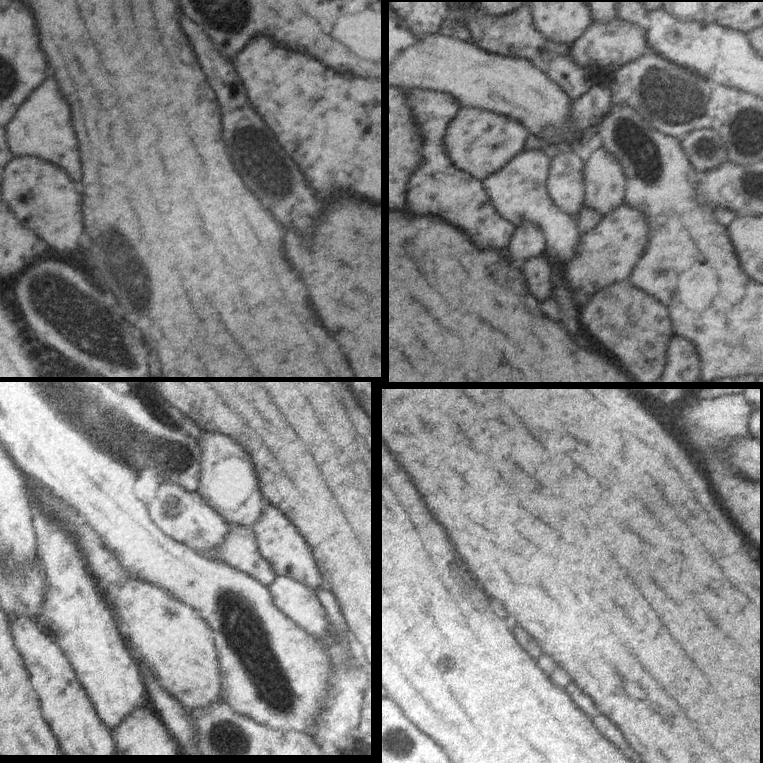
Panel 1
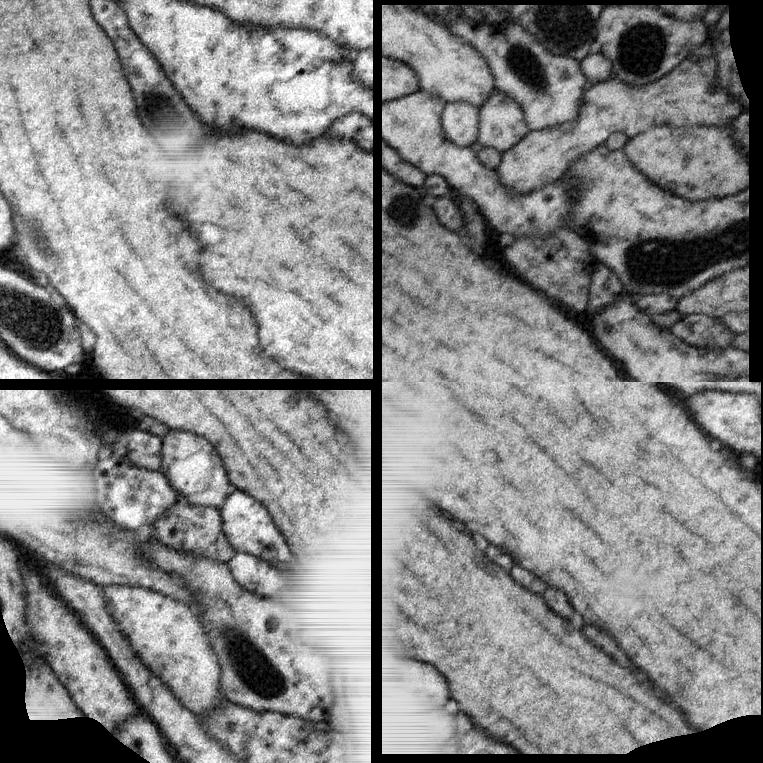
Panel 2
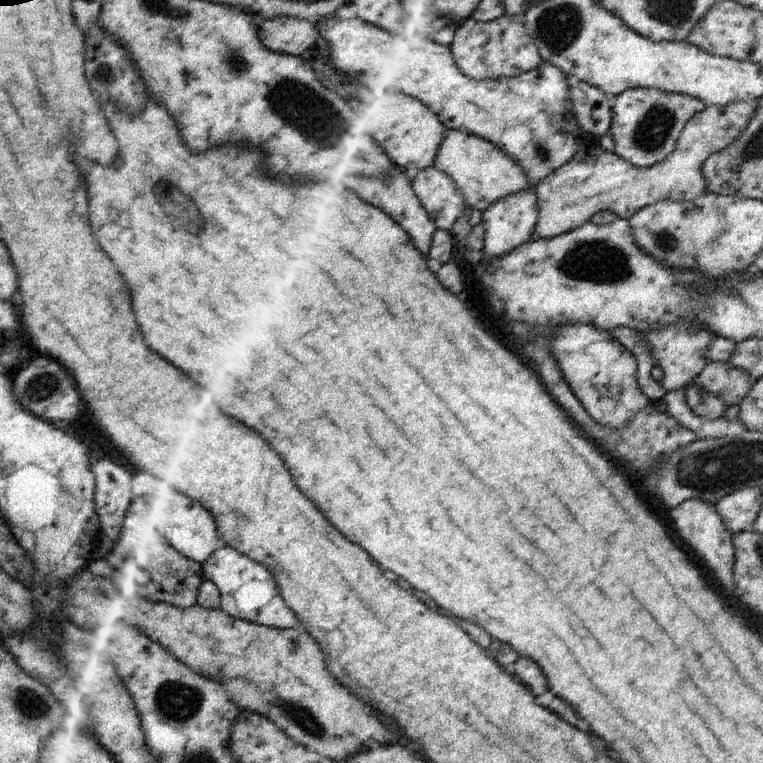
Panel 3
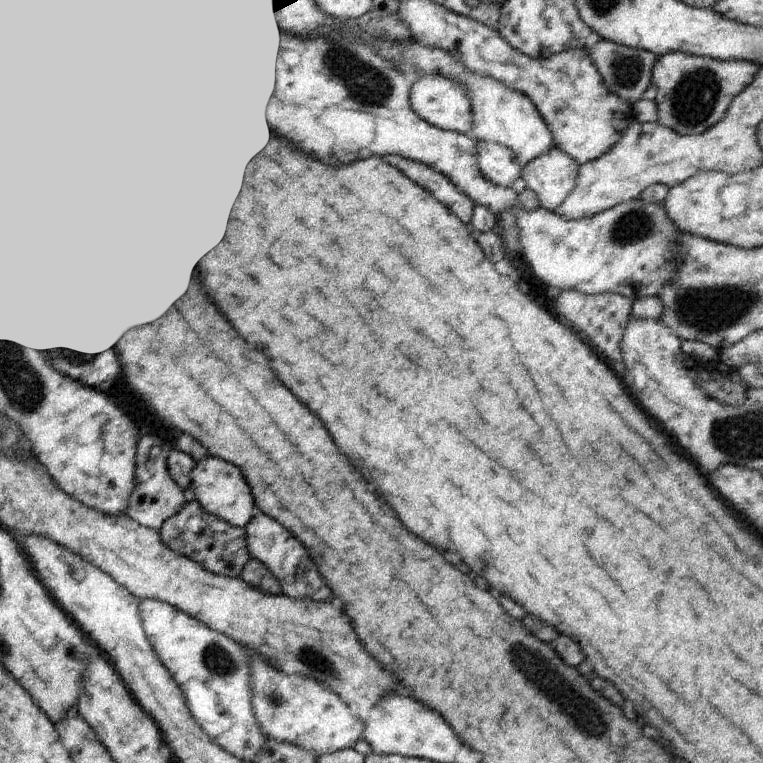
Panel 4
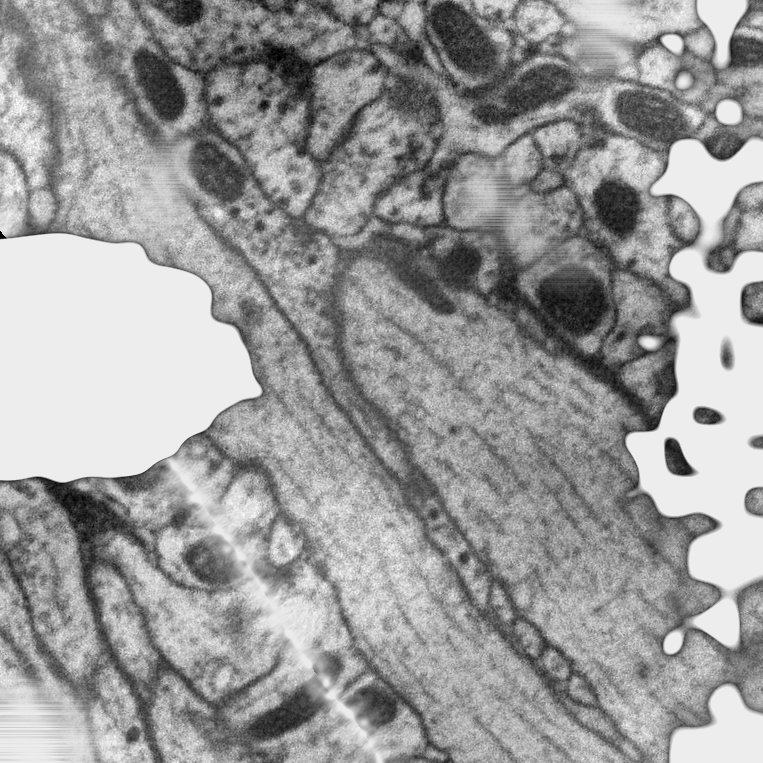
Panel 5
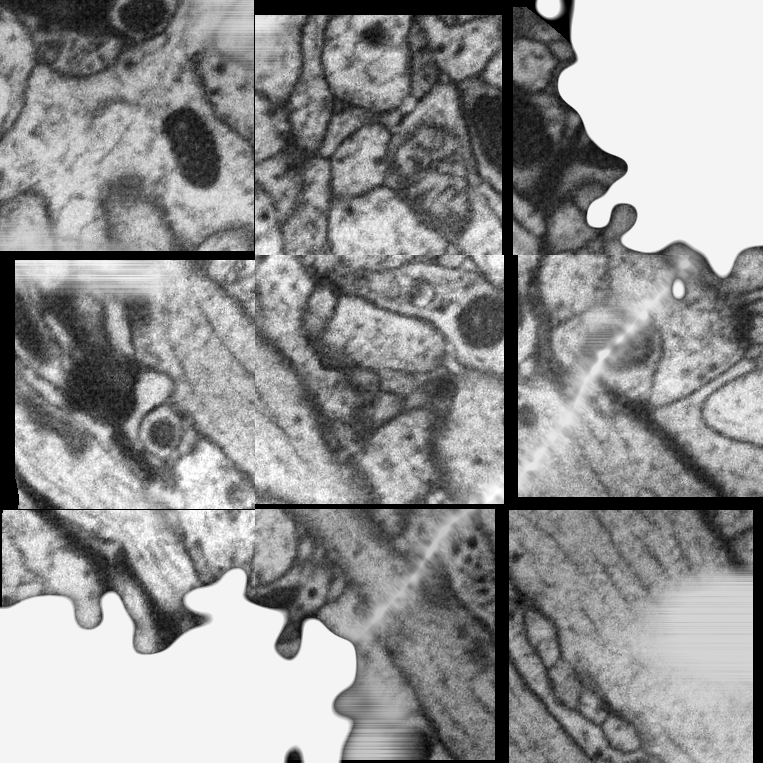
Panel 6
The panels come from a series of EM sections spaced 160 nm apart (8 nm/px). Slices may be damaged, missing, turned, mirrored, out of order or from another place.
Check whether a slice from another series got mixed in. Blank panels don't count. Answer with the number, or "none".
none

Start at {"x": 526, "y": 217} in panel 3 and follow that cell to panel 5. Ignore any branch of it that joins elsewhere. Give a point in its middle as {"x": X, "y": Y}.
{"x": 558, "y": 141}

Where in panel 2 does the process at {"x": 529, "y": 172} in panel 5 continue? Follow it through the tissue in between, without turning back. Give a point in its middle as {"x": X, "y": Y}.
{"x": 459, "y": 123}

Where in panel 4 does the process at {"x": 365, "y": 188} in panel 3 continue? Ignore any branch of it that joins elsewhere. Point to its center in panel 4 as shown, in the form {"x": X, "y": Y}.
{"x": 443, "y": 191}

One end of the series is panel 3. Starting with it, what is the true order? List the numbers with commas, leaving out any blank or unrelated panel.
3, 4, 2, 1, 5, 6

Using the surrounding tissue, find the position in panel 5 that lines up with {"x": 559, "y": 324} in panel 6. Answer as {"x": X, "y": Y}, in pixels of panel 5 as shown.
{"x": 517, "y": 274}

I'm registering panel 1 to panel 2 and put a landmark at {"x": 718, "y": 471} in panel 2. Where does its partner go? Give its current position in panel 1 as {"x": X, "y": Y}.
{"x": 754, "y": 577}

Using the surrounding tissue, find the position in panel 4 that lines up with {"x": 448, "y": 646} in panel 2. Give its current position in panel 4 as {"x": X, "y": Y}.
{"x": 450, "y": 694}

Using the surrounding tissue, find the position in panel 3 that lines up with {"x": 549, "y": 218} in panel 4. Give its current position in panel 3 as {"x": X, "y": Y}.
{"x": 504, "y": 249}

